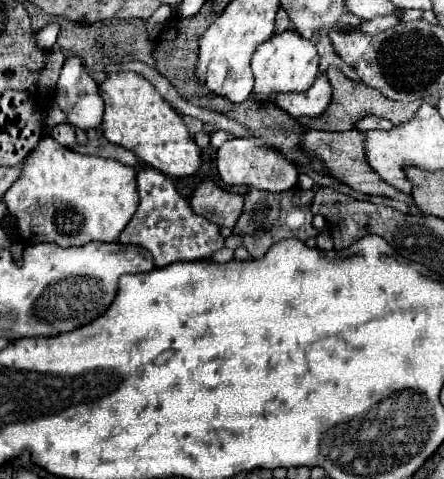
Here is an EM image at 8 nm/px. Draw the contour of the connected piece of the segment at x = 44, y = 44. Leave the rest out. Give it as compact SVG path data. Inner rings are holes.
M49 24L49 26L41 28L41 30L37 30L37 32L33 34L35 44L37 44L41 50L49 50L49 48L55 44L55 40L57 40L57 32L59 32L59 26L57 26L57 24Z

